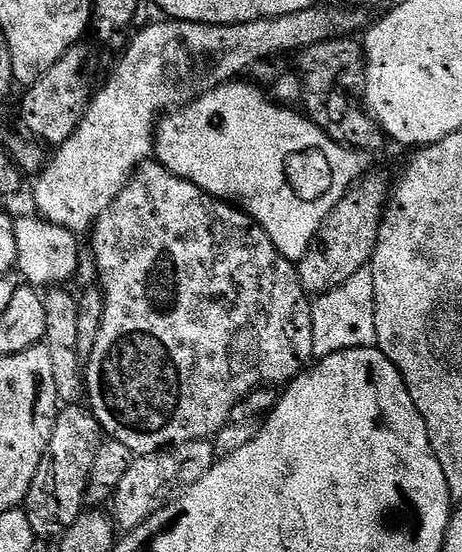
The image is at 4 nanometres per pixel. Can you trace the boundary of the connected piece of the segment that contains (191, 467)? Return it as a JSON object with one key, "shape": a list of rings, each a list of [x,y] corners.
{"shape":[[[210,440],[189,442],[158,451],[156,454],[143,454],[135,457],[124,480],[120,480],[112,499],[112,516],[123,531],[134,530],[144,520],[151,518],[160,508],[174,501],[182,491],[187,490],[196,480],[200,480],[214,467],[216,455],[214,443]]]}

